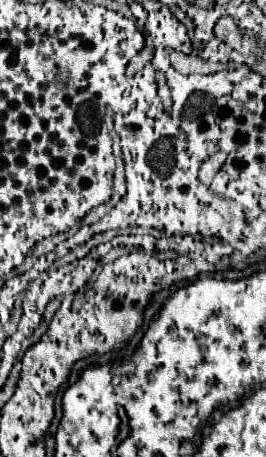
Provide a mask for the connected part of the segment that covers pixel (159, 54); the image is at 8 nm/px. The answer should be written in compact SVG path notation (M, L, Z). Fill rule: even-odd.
M162 46L155 48L152 63L155 64L156 69L164 73L166 80L169 76L169 70L175 70L169 62L169 55Z

